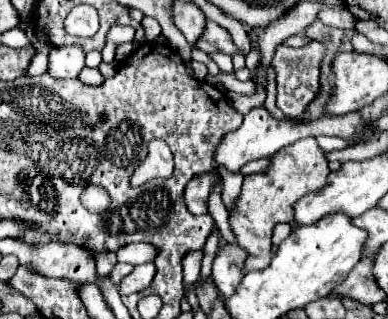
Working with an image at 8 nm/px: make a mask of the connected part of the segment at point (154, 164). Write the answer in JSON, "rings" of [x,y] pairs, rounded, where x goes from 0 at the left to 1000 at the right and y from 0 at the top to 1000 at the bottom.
{"rings":[[[399,436],[399,442],[384,448],[379,498],[338,549],[338,580],[358,586],[358,580],[369,580],[369,574],[379,574],[384,561],[399,561],[399,555],[430,561],[430,555],[441,555],[441,536],[446,536],[441,473],[415,436]]]}

